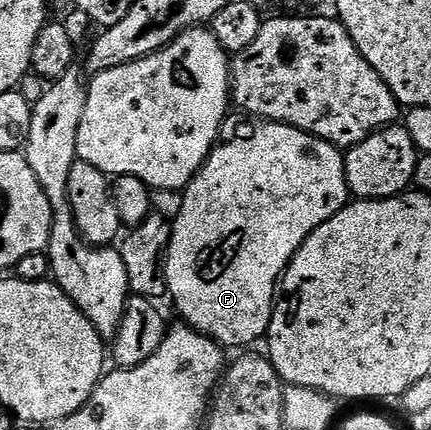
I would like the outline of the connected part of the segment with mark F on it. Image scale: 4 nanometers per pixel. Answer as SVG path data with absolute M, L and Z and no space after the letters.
M232 112L229 113L228 117L225 118L223 124L220 126L220 134L216 138L216 143L212 146L212 150L208 153L207 160L202 164L202 168L197 174L192 178L192 183L186 187L183 191L184 199L182 200L182 212L178 212L178 216L172 222L172 238L168 241L168 253L164 260L164 275L168 281L168 294L172 302L176 305L176 310L181 314L183 321L187 325L192 326L195 330L200 331L200 333L206 335L208 338L213 338L216 342L219 342L221 347L229 348L228 346L244 346L240 348L248 348L251 342L256 342L267 335L268 329L270 328L270 320L272 319L272 312L276 308L276 300L278 297L278 287L284 277L284 272L287 270L288 266L292 262L292 257L298 252L298 248L303 244L309 236L311 236L314 231L319 228L322 224L326 224L326 220L330 220L334 217L341 208L349 205L350 195L348 192L348 185L346 184L346 168L344 167L344 154L342 153L341 147L333 146L332 143L322 140L321 138L315 138L312 134L307 134L302 132L298 128L293 126L287 126L281 122L270 122L266 118L258 118L255 120L249 120L243 113Z

